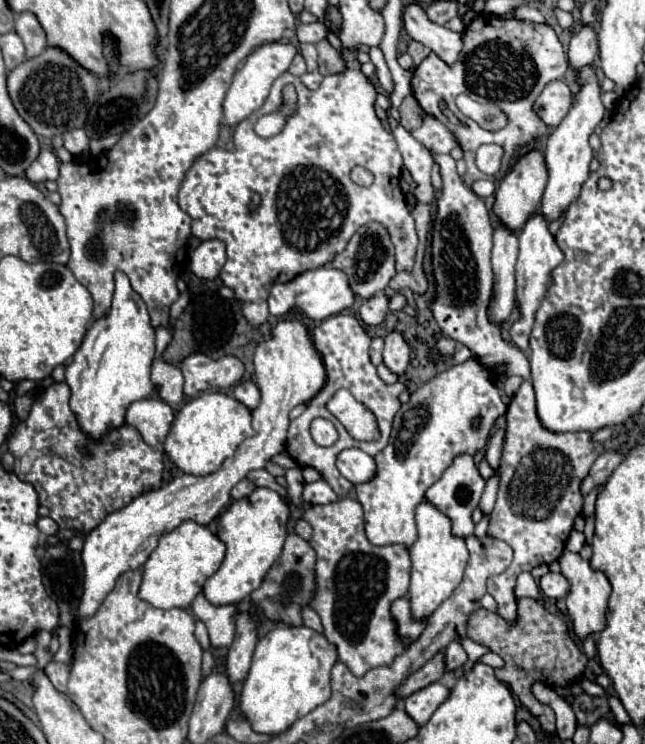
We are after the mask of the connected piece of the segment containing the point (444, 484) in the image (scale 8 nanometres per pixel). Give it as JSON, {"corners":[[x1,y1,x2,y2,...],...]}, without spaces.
{"corners":[[460,453,454,457,452,465,444,471,444,475,438,479,438,483,434,483,428,491,426,491,426,499,430,503,434,503,442,513,446,513,452,519,452,531,458,537,466,537,474,533,474,521,472,521,472,511,478,507,480,503,480,495,484,491,486,481,482,479,474,457,468,453]]}

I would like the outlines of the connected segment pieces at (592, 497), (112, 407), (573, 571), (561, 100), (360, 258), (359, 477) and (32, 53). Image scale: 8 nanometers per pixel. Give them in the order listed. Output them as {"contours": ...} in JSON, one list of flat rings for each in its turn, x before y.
{"contours":[[[598,485,598,487,594,487,586,497,584,497,584,509,582,509,582,513,584,513,584,517,588,517,590,513,594,513,594,501,596,501,596,497,598,497,598,493,604,489,604,485]],[[116,273,116,291,112,299,112,309,106,317,92,323,92,327,86,331,82,345,72,357,72,363,66,367,66,383,72,391,70,395,70,409,76,415,78,427,88,439,102,439,112,429,124,425,126,407,138,399,150,397,154,391,154,385,150,381,150,367,154,359,154,329,150,327,150,317,146,311,146,305,142,299,132,291,130,281,124,273]],[[564,551,558,561,560,561,560,567,562,567,562,575,570,581,570,593,566,597,566,605,568,605,570,619,574,623,574,633,584,639,590,633,602,631,602,627,606,623,604,611,606,611,606,603,608,603,608,597,610,597,608,577,602,571,592,569,590,561,582,559,580,553]],[[552,81,534,103,534,111,548,127,556,127,572,107,572,91,564,81]],[[370,221,364,223,348,241,348,247,336,255,334,267,346,271,348,279,350,279,350,287,358,297,372,297,380,291,384,291,390,283,390,279,396,275,396,253,394,253,394,243,390,239,388,229,382,223]],[[346,449,346,451,342,451,338,455,336,467,342,473,342,477,346,477,354,485,372,481,374,475,376,475,374,459,370,455,366,455,364,451,360,451,360,449]],[[20,13,16,17,16,33,26,45,26,57,38,57,46,49,46,33,34,15]]]}

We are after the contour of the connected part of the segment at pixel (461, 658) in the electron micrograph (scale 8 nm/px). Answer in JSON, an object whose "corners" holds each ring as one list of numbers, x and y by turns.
{"corners":[[452,641,444,649,444,665,446,665,446,671,452,673,452,671,460,669,464,663,466,663,466,651,462,649,460,641]]}

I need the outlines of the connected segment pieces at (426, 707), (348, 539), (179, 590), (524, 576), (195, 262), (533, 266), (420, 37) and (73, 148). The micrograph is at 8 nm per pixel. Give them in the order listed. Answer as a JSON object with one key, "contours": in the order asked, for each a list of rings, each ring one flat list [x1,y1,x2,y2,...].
{"contours":[[[430,683,422,691,416,691,414,695,408,695,404,699,404,711,416,721,418,727,426,725,430,715,438,709,440,703,446,701,448,689,442,683]],[[344,497,328,505,310,505,304,521,312,525,310,545,316,549,316,591,310,607,320,615,324,635,338,649,338,659,362,677,368,669,390,665,402,653,394,639,390,603,408,593,410,557,404,547,374,547,364,535,362,505]],[[186,521,170,533,164,533,158,547,152,551,142,571,142,585,138,597,158,609,186,609,202,591,206,579,214,575,226,553,226,545,204,525]],[[520,573,516,583,516,597,528,597,534,601,542,601,542,591,530,573]],[[218,239,202,241,190,255,190,269,198,279,212,281,220,275,222,265,226,263,224,243]],[[534,213,528,217,524,227,518,231,518,239,520,239,520,253,518,253,518,261,516,261,516,299,520,303,522,319,512,325,510,335,512,335,512,341,516,343,518,349,528,351,528,339,530,339,530,329,534,323,534,313,536,313,538,303,542,301,542,295,546,293,546,287,550,283,550,271,558,263,562,263,564,253,558,247,554,235,550,233,548,221,542,213]],[[410,3,404,9,402,21,404,21,406,33,414,41,430,47,446,63,454,63,454,59,458,57,458,51,462,49,462,33,454,33,442,25,432,23,426,11,418,3]],[[84,129,66,131,62,137,64,137,64,147,66,147,72,155,80,155,80,153,86,151,88,145,90,145,90,139,88,139,88,135,84,133]]]}

